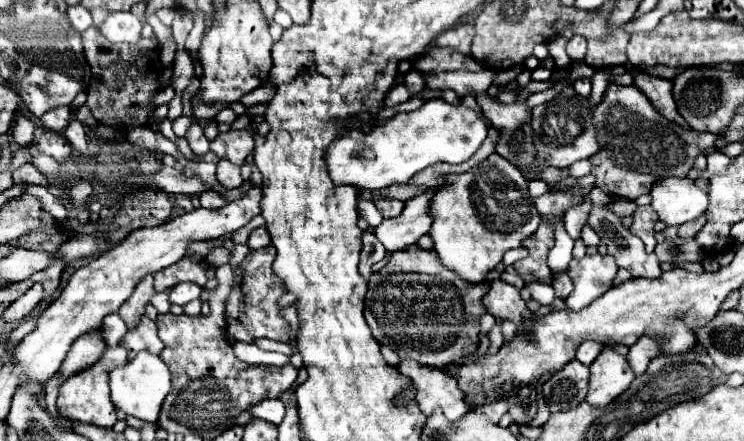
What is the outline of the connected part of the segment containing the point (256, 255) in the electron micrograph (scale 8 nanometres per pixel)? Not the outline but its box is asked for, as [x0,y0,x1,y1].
[238,247,290,343]

